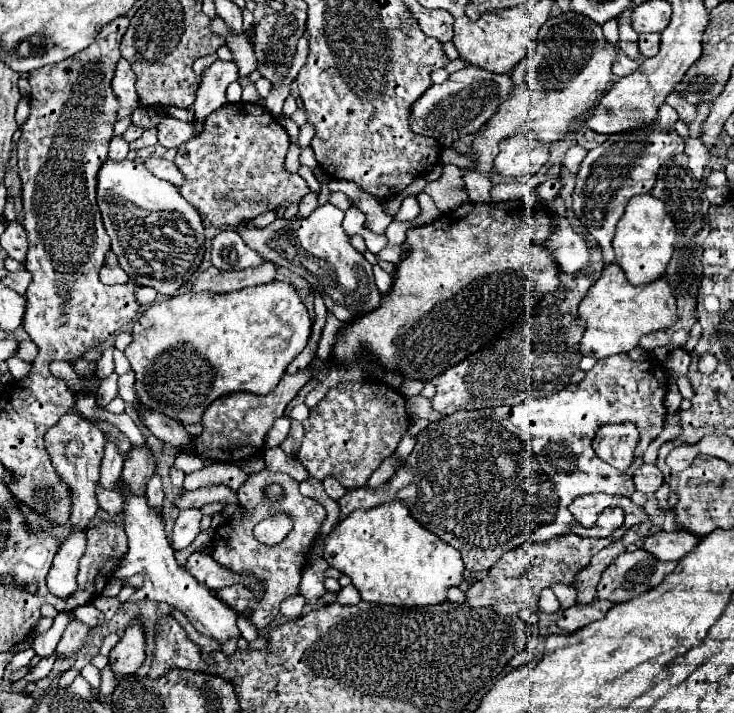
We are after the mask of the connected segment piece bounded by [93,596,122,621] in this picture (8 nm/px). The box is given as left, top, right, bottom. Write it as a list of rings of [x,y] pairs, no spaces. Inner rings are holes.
[[[100,596],[93,602],[94,606],[99,609],[105,618],[105,621],[109,621],[116,614],[117,609],[122,605],[121,602],[117,601],[116,598],[109,598]]]

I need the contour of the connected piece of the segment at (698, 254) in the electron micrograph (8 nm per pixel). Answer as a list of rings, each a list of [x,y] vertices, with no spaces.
[[[678,154],[672,156],[658,172],[658,180],[656,186],[652,188],[652,196],[656,196],[658,200],[662,200],[666,204],[666,210],[670,212],[674,224],[676,224],[676,246],[674,246],[674,256],[670,258],[668,270],[664,274],[664,278],[668,280],[668,284],[674,288],[676,294],[676,304],[680,308],[680,318],[676,320],[676,324],[672,328],[666,330],[658,330],[658,332],[650,332],[648,336],[642,336],[640,346],[644,350],[654,350],[658,346],[668,346],[672,340],[672,334],[680,328],[692,328],[692,324],[696,322],[696,296],[700,290],[700,282],[702,282],[702,244],[708,236],[708,208],[710,202],[708,198],[702,194],[702,186],[700,182],[692,176],[690,168],[688,168],[688,156],[686,154]]]

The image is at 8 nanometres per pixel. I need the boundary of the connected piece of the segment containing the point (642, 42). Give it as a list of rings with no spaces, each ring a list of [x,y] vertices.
[[[640,34],[638,46],[640,46],[640,52],[642,52],[646,58],[654,56],[654,54],[658,52],[658,48],[660,48],[660,34],[650,34],[650,36],[642,36],[642,34]]]

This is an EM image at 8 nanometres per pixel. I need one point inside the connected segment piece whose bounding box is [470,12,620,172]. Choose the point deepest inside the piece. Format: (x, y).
(569, 70)

